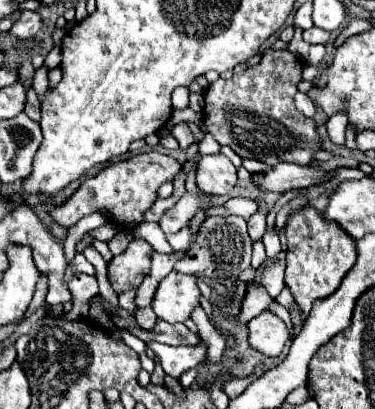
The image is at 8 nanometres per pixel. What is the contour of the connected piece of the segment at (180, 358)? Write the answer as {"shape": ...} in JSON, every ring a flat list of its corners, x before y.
{"shape":[[149,343,149,347,159,357,163,371,173,379,179,379,185,371,197,367,207,355,207,347,203,343,195,347,187,347,187,345,171,347,171,345,161,345,161,343]]}

